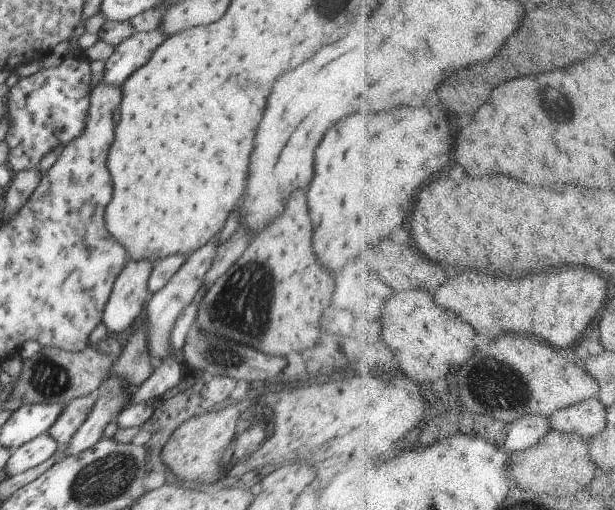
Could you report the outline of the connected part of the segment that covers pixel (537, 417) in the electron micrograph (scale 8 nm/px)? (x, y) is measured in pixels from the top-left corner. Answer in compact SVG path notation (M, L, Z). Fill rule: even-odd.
M532 414L512 423L508 441L503 448L514 453L527 450L543 440L552 431L550 418L544 414Z

